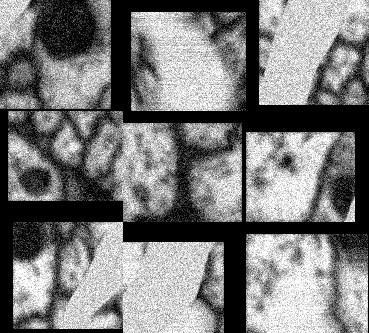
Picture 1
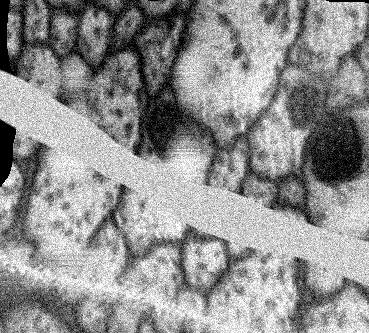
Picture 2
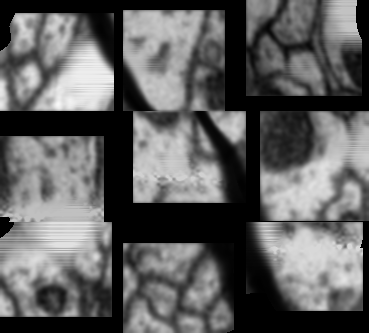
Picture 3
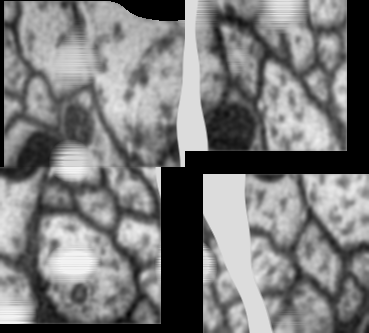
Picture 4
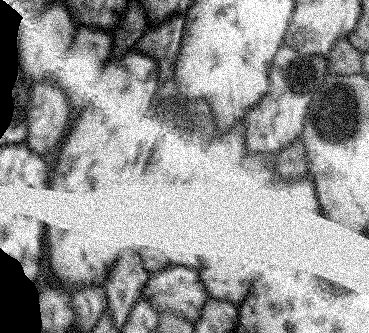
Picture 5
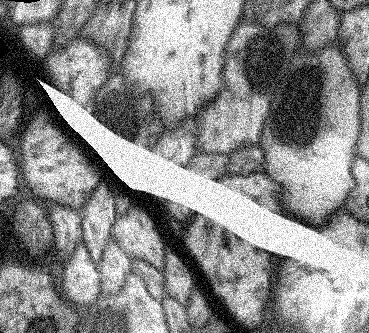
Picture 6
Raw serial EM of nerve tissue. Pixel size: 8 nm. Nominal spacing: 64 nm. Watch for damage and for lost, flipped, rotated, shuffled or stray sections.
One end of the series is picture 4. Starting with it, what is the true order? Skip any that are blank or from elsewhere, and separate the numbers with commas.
4, 2, 1, 3, 5, 6

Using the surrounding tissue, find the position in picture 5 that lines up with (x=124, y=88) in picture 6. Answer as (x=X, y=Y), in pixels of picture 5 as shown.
(x=177, y=90)

